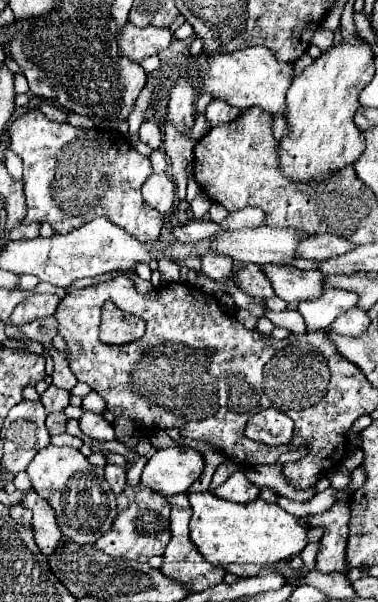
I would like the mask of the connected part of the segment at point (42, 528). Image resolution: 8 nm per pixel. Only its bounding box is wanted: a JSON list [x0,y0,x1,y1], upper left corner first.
[23,491,65,557]

